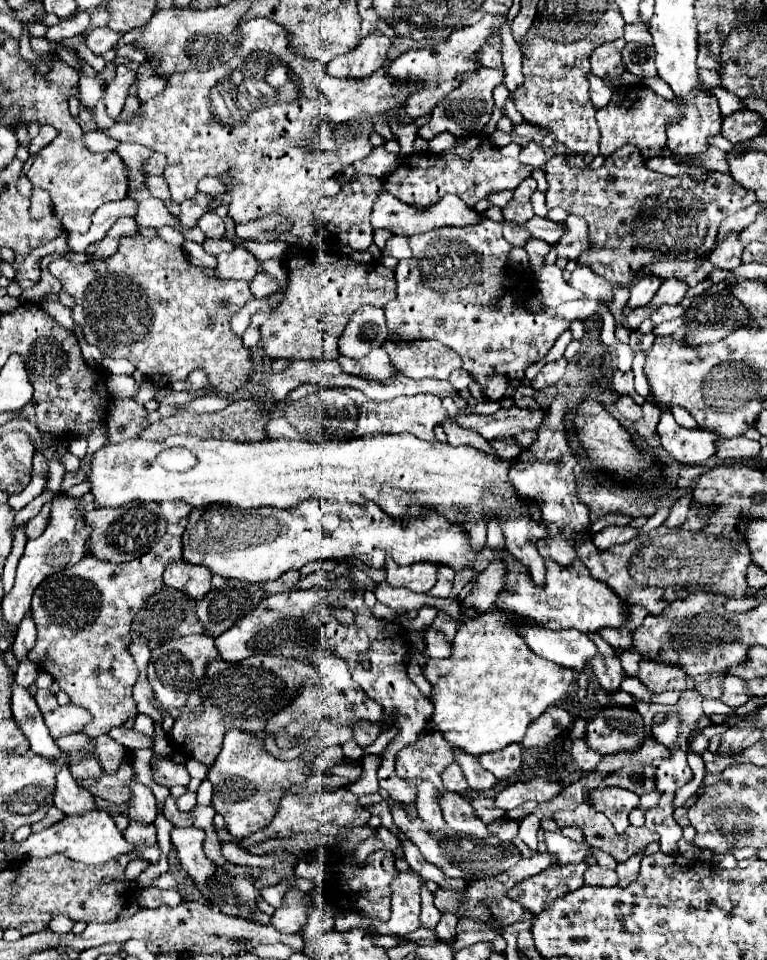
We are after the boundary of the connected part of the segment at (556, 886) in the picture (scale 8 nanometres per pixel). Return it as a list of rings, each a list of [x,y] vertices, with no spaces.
[[[584,862],[578,865],[552,865],[546,871],[522,879],[522,883],[514,885],[510,889],[510,899],[522,903],[522,909],[530,915],[532,909],[544,909],[552,903],[552,899],[562,897],[564,893],[576,891],[580,885],[584,885],[584,871],[588,865]]]

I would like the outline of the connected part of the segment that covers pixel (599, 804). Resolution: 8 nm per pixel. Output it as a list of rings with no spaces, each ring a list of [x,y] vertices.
[[[604,787],[588,791],[586,799],[594,799],[594,805],[604,813],[618,833],[624,833],[628,823],[628,813],[638,805],[638,799],[618,799],[618,787]]]

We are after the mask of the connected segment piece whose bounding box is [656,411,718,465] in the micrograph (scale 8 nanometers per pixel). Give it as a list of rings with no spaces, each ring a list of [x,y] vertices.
[[[670,411],[662,413],[660,423],[656,425],[656,435],[668,455],[682,465],[702,465],[714,455],[714,441],[718,439],[710,431],[692,431],[680,427]]]

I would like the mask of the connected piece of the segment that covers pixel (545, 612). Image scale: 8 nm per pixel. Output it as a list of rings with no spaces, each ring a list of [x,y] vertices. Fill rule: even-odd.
[[[502,553],[506,561],[506,589],[514,589],[514,597],[504,597],[504,607],[524,615],[540,627],[558,629],[578,629],[582,633],[596,633],[604,627],[622,627],[628,617],[628,603],[624,603],[606,583],[594,579],[586,565],[576,559],[572,567],[562,567],[552,559],[546,561],[546,587],[536,587],[526,573],[526,567],[516,563],[512,555]]]

